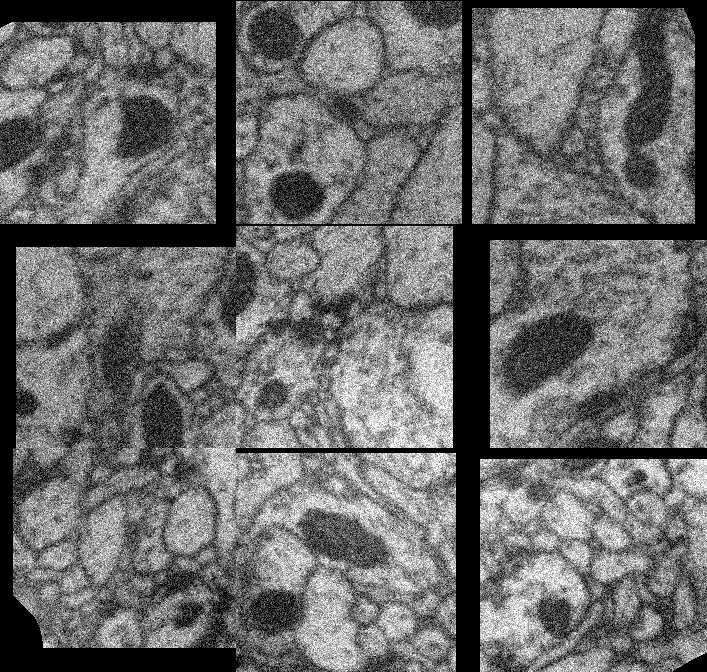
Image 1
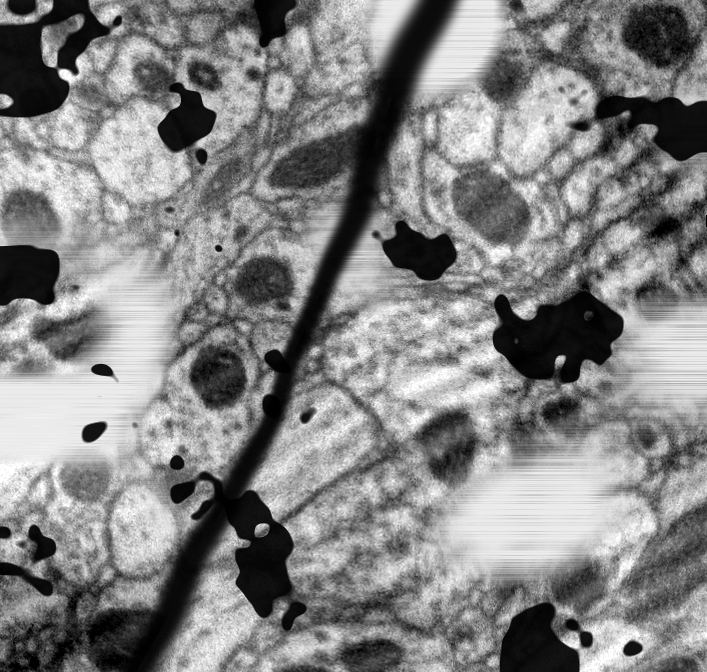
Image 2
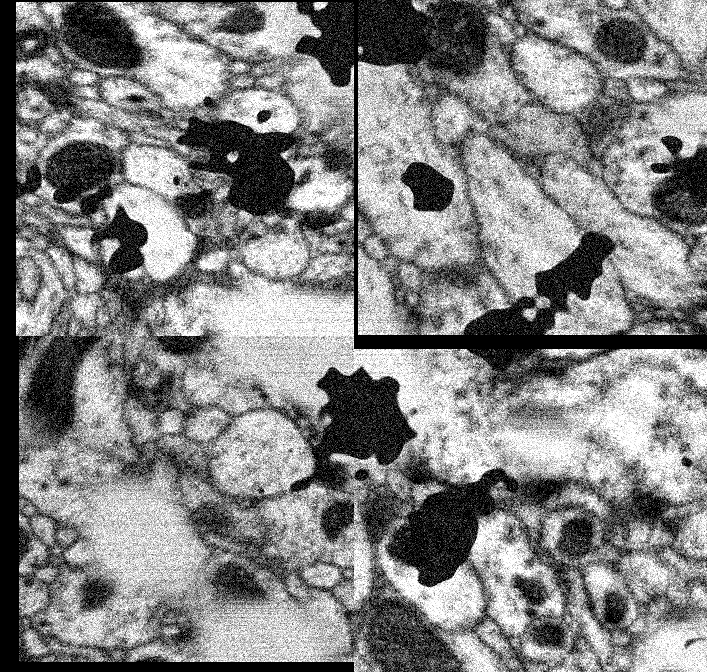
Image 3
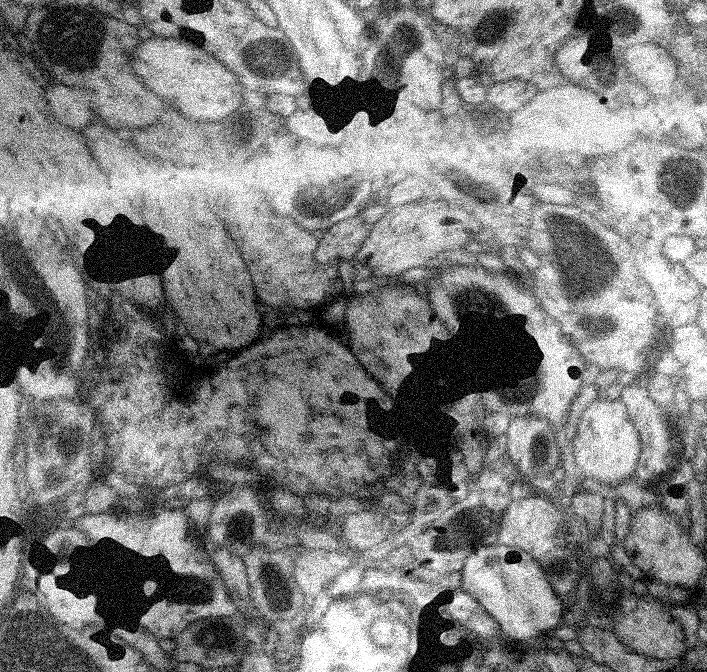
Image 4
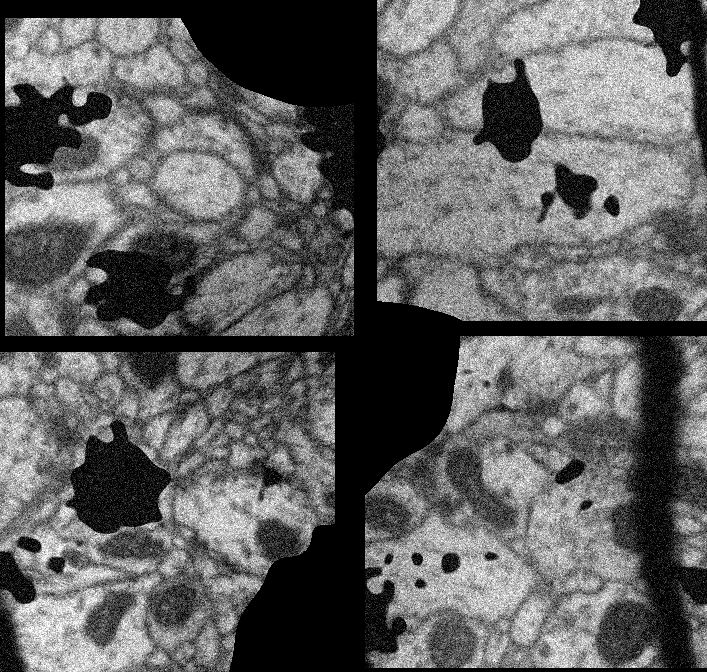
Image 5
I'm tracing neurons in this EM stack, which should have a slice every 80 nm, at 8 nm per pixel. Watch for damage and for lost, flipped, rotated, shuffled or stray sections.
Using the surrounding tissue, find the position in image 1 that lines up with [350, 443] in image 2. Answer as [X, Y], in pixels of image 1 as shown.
[498, 281]

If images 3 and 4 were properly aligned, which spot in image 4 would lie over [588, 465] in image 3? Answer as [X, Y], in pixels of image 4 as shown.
[244, 460]

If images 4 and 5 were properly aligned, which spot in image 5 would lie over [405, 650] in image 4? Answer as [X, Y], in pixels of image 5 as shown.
[239, 462]

